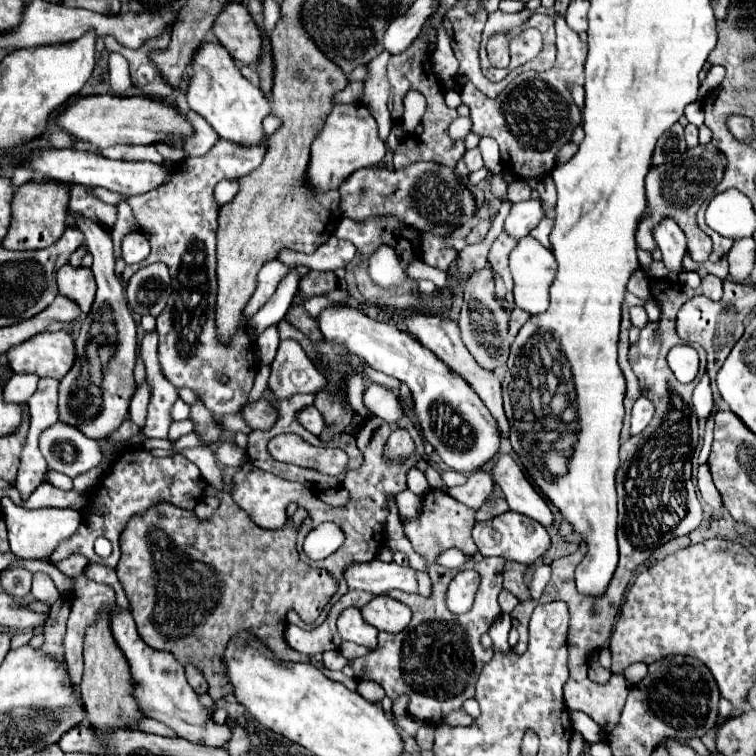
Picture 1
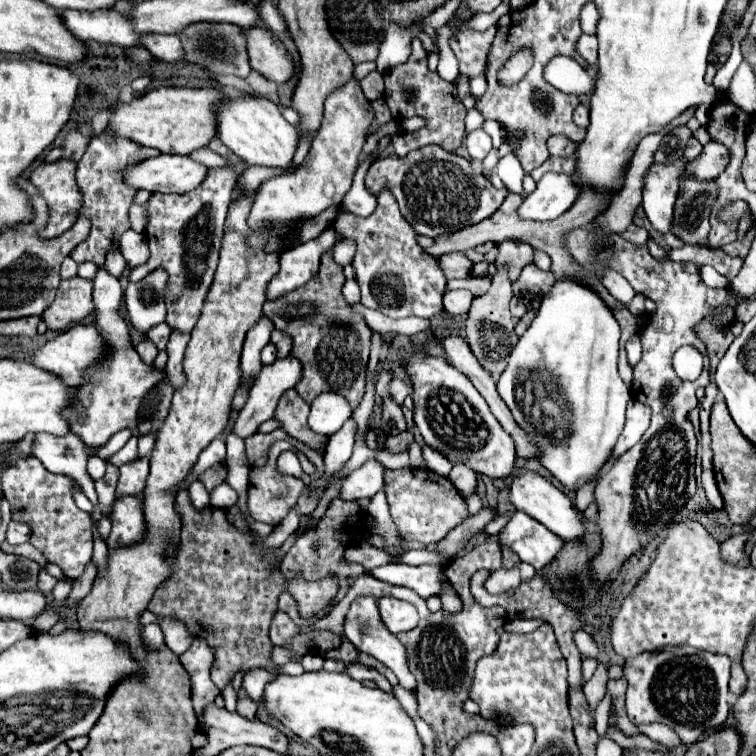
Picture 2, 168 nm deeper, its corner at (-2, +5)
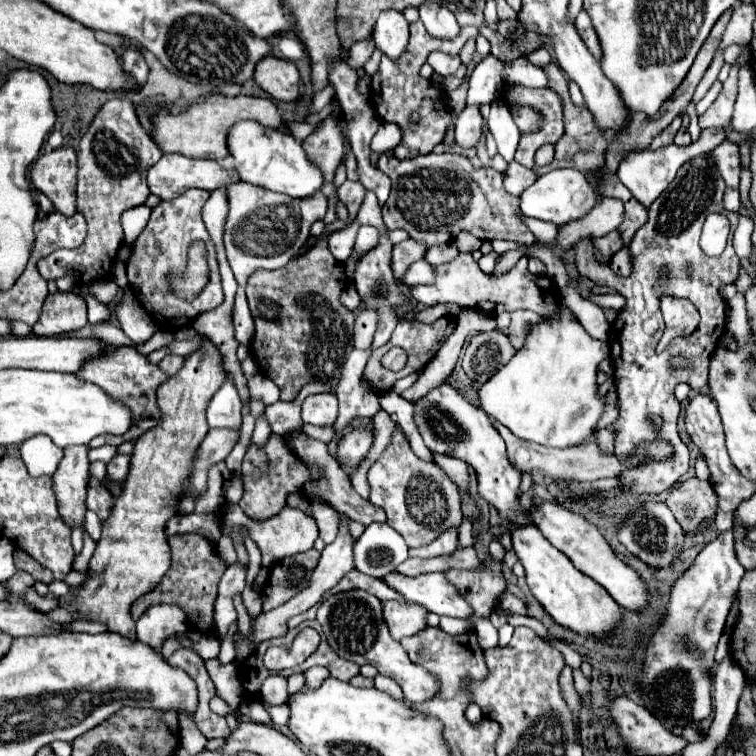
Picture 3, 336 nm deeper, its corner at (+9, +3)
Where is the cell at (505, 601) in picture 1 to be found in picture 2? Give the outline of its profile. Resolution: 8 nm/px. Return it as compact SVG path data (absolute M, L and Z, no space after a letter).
M512 568L512 570L496 570L490 574L490 578L486 580L486 590L490 594L506 594L510 590L516 588L516 584L520 584L519 568Z

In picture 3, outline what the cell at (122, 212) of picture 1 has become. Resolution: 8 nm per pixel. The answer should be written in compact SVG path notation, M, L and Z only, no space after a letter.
M145 204L123 212L121 222L123 222L123 230L125 230L125 244L133 244L137 240L137 236L143 232L143 228L149 222L149 216L151 216L151 208Z

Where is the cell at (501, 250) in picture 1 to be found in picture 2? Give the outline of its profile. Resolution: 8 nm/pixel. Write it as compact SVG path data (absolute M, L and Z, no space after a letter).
M504 240L500 244L500 256L508 268L508 278L510 282L516 282L520 276L520 270L532 262L532 246L524 242L512 242Z

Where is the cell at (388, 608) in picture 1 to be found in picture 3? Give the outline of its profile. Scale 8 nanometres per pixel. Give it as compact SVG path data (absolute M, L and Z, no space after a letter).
M391 600L383 606L385 622L389 626L389 632L395 640L401 640L405 636L415 636L427 628L427 614L429 610L425 606L407 602L407 600Z

